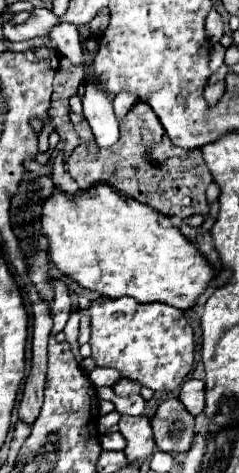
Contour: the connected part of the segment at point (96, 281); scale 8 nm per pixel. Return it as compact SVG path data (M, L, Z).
M95 184L91 186L91 190L79 190L77 194L67 194L63 192L61 188L55 186L53 194L47 196L47 202L43 202L43 218L41 218L41 230L43 230L43 236L49 240L49 260L71 280L75 280L79 286L87 288L87 290L93 290L101 296L107 296L107 298L121 298L121 296L131 296L135 298L137 302L163 302L163 304L169 304L169 306L175 306L179 310L185 310L189 308L199 294L205 292L205 288L209 286L211 278L213 278L213 268L207 264L207 260L201 256L201 252L179 232L179 228L171 226L169 220L159 214L157 210L149 208L147 204L139 204L135 202L133 198L129 196L121 196L113 186L109 184Z

